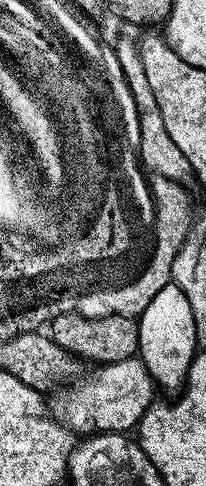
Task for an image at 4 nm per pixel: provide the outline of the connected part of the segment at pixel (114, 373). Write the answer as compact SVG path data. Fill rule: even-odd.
M135 355L123 361L103 364L99 369L102 370L98 377L83 376L67 388L71 389L62 397L61 414L65 424L74 431L90 429L86 431L126 433L133 430L156 401L156 386L148 367L141 357Z

